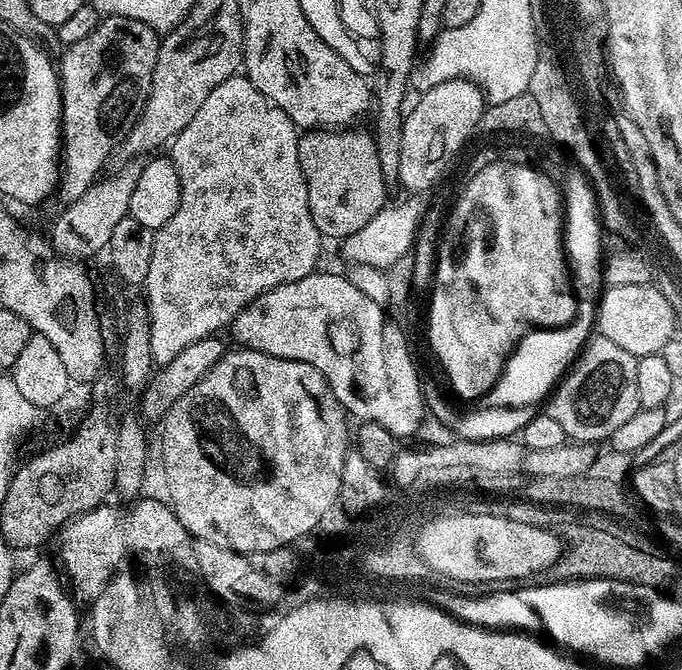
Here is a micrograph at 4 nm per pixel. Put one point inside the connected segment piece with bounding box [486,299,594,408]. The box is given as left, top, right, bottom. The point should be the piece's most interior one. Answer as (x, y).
(537, 364)

